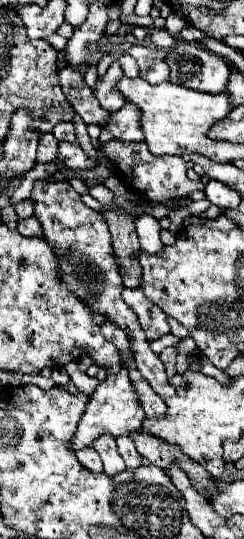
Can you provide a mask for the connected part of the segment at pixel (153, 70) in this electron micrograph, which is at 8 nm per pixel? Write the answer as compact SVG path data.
M133 45L133 47L129 47L127 53L137 61L141 79L147 79L153 85L169 81L169 67L163 61L163 57L165 57L163 49Z

